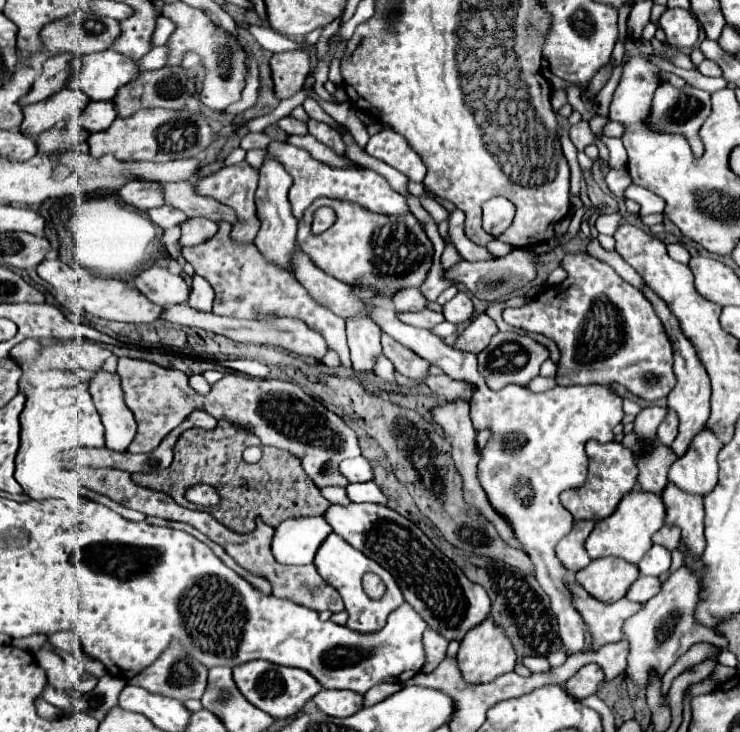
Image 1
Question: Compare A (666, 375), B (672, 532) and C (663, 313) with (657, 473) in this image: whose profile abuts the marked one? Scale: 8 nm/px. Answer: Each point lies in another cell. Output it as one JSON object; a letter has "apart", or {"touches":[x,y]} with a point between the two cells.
{"A":"apart","B":"apart","C":{"touches":[673,452]}}

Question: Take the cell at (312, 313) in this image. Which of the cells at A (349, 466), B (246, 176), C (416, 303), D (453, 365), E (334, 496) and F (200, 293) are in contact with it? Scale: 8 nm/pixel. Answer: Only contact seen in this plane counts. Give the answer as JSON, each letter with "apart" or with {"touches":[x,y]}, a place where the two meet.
{"A":"apart","B":{"touches":[236,241]},"C":"apart","D":{"touches":[316,301]},"E":"apart","F":{"touches":[209,285]}}

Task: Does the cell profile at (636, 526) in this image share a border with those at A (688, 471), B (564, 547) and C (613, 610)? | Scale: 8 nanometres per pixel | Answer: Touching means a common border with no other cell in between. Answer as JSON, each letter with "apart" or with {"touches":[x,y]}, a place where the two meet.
{"A":"apart","B":{"touches":[586,539]},"C":"apart"}

